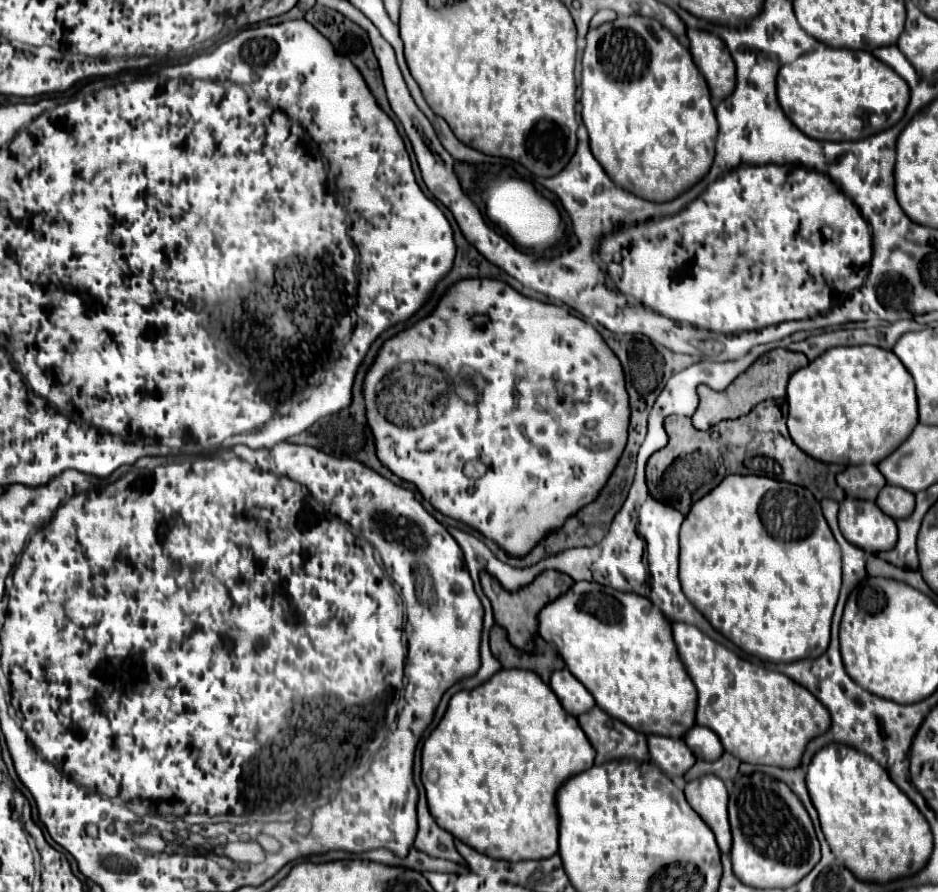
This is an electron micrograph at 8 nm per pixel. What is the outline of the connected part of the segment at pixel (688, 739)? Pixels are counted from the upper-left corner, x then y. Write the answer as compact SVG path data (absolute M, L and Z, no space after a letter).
M695 725L691 727L683 741L687 743L687 747L693 751L695 757L699 759L705 759L705 761L715 761L721 753L723 753L723 745L719 741L719 737L707 729L707 727L701 727L701 725Z

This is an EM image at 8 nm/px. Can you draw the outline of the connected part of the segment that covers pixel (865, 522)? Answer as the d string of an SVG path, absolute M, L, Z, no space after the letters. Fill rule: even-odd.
M843 499L839 507L839 527L849 543L867 553L889 551L897 543L895 521L873 501Z

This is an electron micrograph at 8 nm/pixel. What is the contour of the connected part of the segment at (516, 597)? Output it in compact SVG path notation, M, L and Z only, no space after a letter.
M545 569L529 585L525 585L517 591L507 591L491 573L481 571L481 587L483 587L485 595L489 597L489 601L493 605L495 623L501 625L503 629L507 629L511 645L515 645L517 649L525 649L525 651L533 651L531 637L537 633L537 623L535 621L537 621L539 609L543 605L547 605L549 601L553 601L555 595L561 595L563 591L567 591L571 585L573 585L573 579L569 575L565 575L561 571L555 571L555 569Z

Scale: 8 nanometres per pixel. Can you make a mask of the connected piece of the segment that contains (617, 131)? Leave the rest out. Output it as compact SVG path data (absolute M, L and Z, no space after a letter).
M627 15L589 29L581 65L581 117L587 127L591 151L613 183L637 197L661 203L675 199L709 171L717 137L711 93L691 53L667 27L651 17Z

